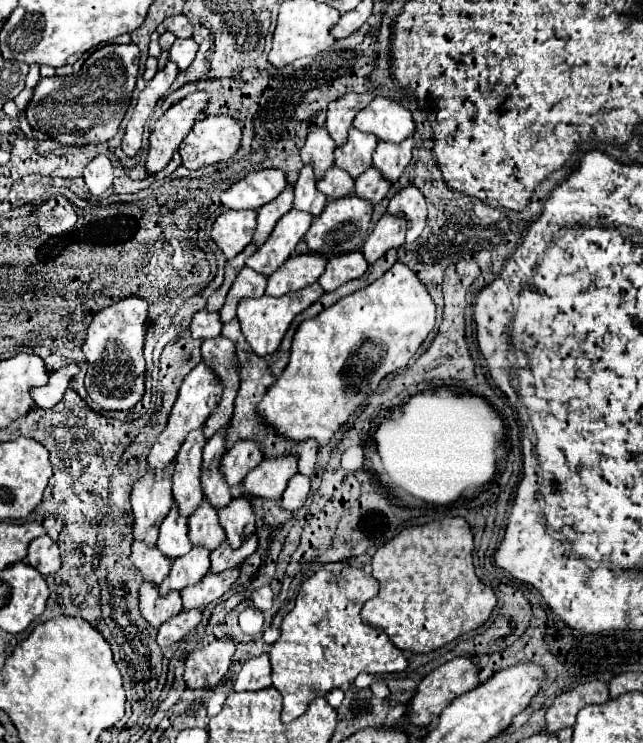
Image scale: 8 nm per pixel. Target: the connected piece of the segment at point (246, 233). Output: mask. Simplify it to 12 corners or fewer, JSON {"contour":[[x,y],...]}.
{"contour":[[224,211],[210,237],[226,259],[250,241],[256,211]]}

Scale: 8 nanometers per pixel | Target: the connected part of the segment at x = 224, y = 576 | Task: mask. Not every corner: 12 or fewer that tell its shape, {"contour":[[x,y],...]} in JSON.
{"contour":[[238,569],[208,573],[180,591],[184,609],[204,611],[232,587]]}

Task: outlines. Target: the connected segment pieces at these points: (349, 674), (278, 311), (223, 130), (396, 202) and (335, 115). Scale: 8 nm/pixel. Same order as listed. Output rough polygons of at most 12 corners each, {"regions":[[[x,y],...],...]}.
{"regions":[[[318,571],[270,645],[284,723],[360,673],[408,667],[360,621],[380,583]],[[318,283],[282,297],[242,299],[238,321],[254,355],[274,353]],[[230,115],[194,123],[182,165],[202,169],[236,155],[242,129]],[[414,185],[390,199],[388,213],[408,223],[406,243],[426,225],[426,201]],[[348,93],[328,105],[326,129],[336,145],[346,143],[354,117],[374,99]]]}

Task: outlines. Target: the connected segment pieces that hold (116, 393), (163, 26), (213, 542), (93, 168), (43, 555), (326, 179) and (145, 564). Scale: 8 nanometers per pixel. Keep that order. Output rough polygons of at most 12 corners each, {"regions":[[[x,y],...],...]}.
{"regions":[[[126,297],[88,327],[86,391],[130,411],[144,395],[148,303]],[[186,15],[164,19],[158,33],[172,31],[180,39],[192,37],[192,25]],[[202,501],[188,519],[194,547],[214,551],[226,541],[218,515]],[[106,155],[94,157],[84,181],[94,197],[112,185],[112,165]],[[48,535],[28,547],[28,563],[44,577],[60,569],[58,545]],[[330,167],[316,183],[328,201],[348,197],[354,179],[338,167]],[[132,543],[130,561],[160,585],[172,563],[156,547]]]}

